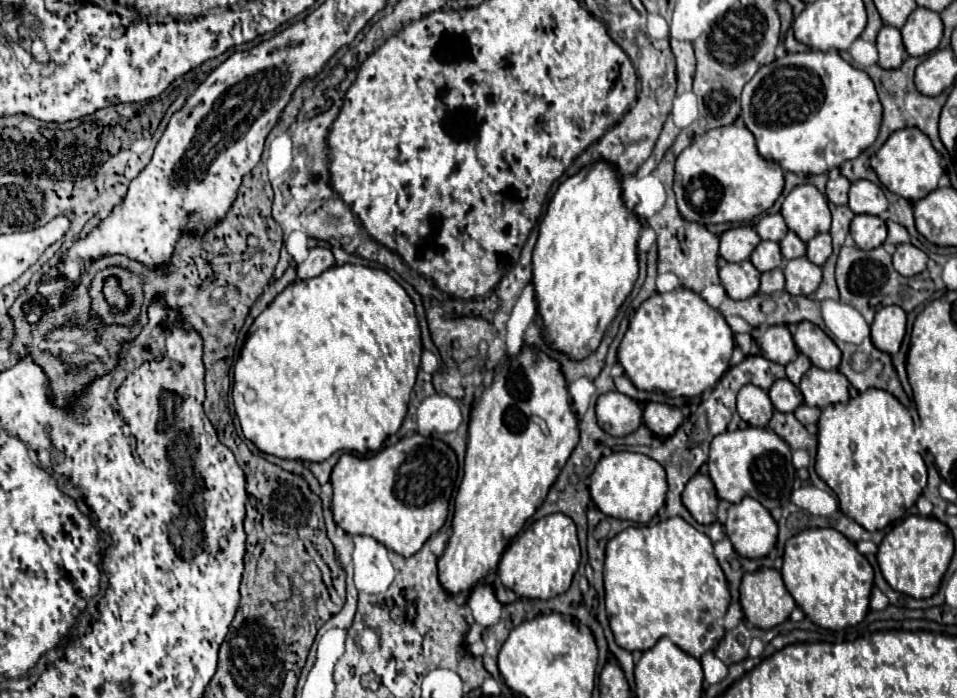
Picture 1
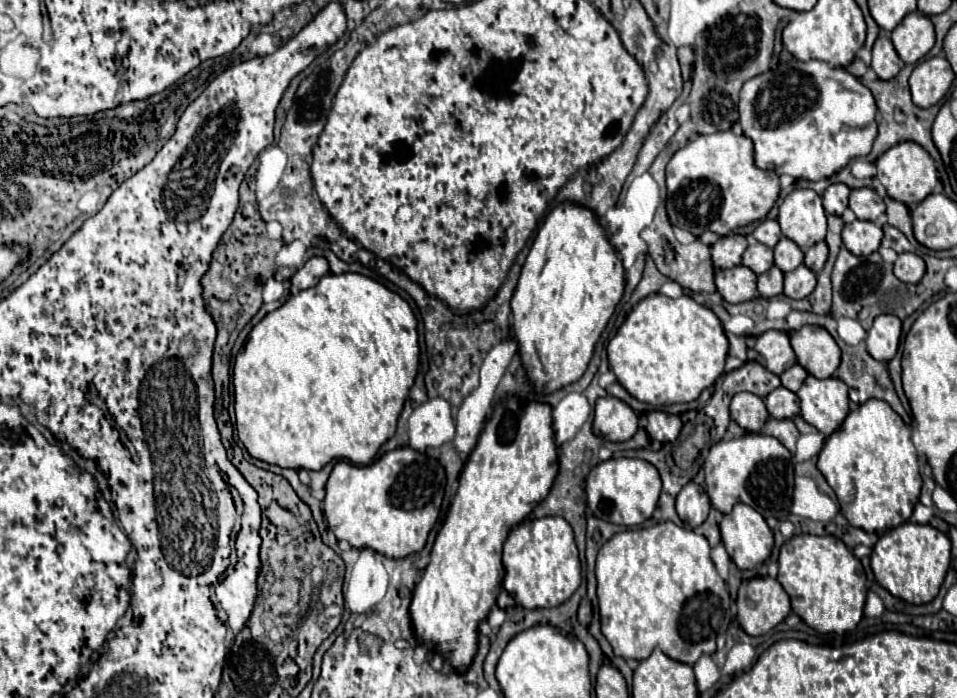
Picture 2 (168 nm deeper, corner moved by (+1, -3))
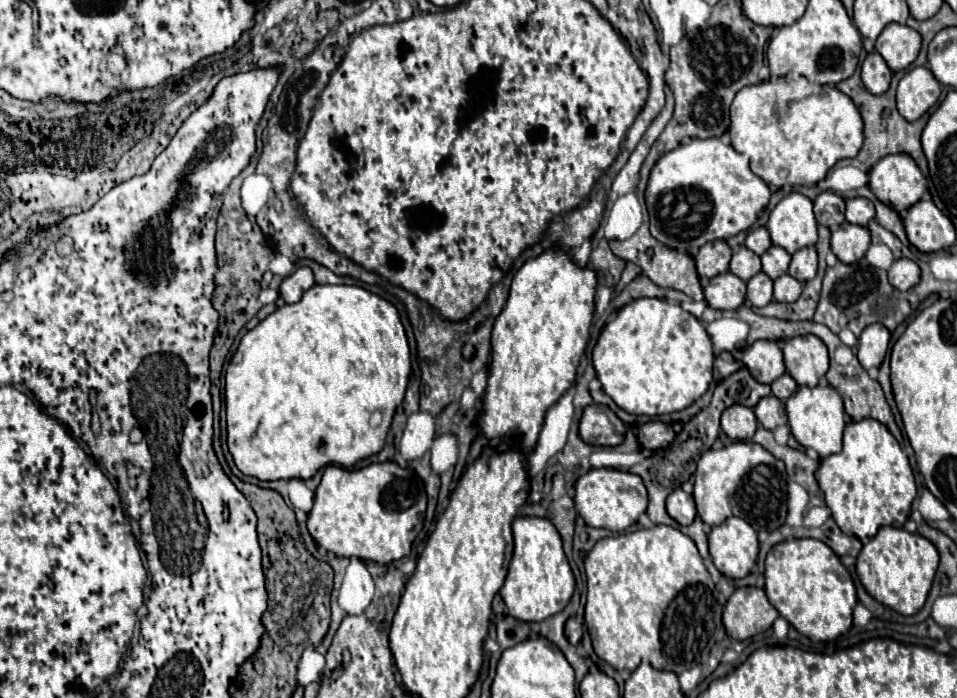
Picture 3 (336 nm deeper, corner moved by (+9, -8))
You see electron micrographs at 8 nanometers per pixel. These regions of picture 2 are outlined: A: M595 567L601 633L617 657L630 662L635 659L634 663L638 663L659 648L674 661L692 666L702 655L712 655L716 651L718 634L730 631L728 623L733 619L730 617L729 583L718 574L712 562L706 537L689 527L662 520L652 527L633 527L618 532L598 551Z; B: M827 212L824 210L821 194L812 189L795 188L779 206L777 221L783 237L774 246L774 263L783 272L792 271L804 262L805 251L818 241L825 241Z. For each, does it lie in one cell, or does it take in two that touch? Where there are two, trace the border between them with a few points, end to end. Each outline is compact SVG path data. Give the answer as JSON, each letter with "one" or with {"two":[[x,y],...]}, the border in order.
{"A":"one","B":{"two":[[783,236],[790,238],[804,252]]}}

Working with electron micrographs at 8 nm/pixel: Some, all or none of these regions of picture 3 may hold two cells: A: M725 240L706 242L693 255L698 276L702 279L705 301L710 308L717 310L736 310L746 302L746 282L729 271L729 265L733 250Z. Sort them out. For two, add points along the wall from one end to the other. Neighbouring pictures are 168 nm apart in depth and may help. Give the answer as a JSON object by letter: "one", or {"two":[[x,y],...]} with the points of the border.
{"A":{"two":[[729,271],[724,271],[702,280]]}}

